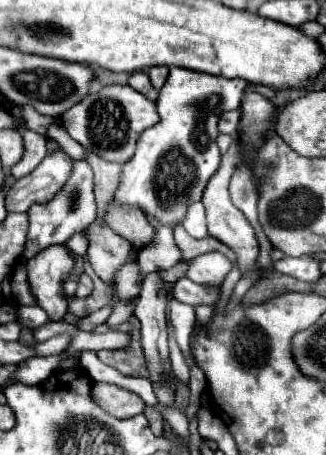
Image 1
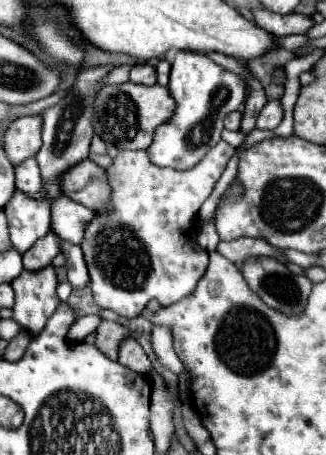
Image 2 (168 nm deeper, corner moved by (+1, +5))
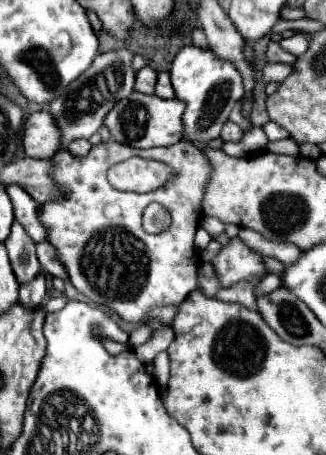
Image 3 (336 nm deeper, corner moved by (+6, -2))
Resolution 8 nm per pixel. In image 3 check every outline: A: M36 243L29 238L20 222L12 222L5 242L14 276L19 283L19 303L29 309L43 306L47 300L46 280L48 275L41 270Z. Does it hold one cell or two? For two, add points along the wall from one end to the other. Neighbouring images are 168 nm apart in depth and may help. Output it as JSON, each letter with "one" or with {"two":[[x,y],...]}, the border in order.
{"A":{"two":[[41,270],[29,281],[19,284]]}}

